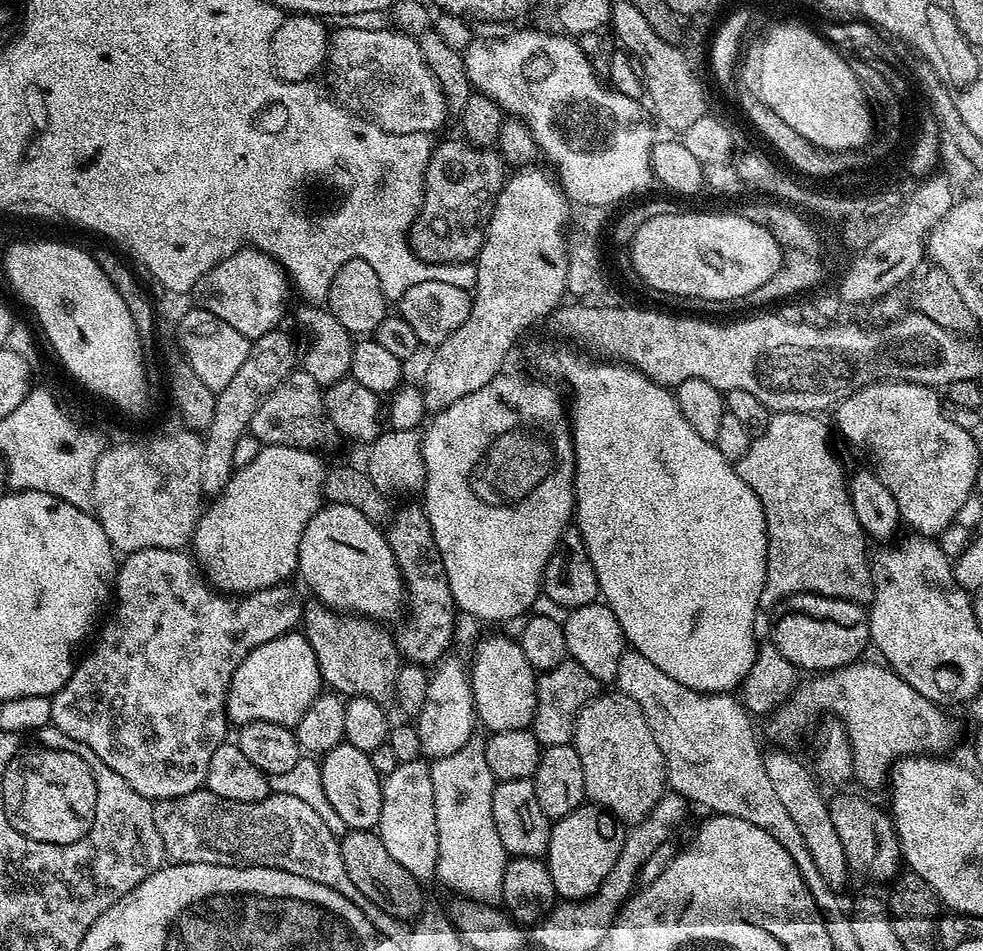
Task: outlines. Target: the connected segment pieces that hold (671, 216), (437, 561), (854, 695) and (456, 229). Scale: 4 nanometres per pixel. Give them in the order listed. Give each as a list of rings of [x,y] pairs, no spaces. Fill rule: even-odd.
[[[669,210],[642,222],[634,234],[630,245],[632,252],[632,268],[653,288],[656,292],[665,292],[668,296],[693,296],[696,300],[740,300],[743,301],[750,294],[750,290],[758,290],[758,286],[772,284],[776,279],[776,272],[780,270],[783,262],[783,254],[779,242],[774,238],[770,230],[742,218],[735,211],[732,212],[675,212]]]
[[[419,503],[408,504],[400,509],[397,507],[388,526],[388,545],[396,556],[396,565],[404,578],[407,603],[412,603],[408,621],[400,629],[395,629],[396,647],[400,649],[405,661],[432,666],[444,659],[451,649],[448,647],[452,644],[452,631],[456,628],[458,617],[456,603],[451,598],[452,591],[446,578],[442,554],[432,537],[428,515]]]
[[[857,662],[848,664],[845,668],[833,668],[830,672],[813,675],[809,684],[801,683],[790,699],[771,713],[772,736],[780,743],[777,745],[792,746],[788,744],[795,742],[799,732],[806,731],[808,724],[814,723],[815,725],[824,716],[823,712],[830,712],[826,714],[835,717],[848,732],[849,742],[852,745],[852,775],[855,782],[857,781],[864,788],[880,788],[883,784],[885,787],[889,783],[892,765],[897,760],[906,756],[939,757],[947,753],[944,751],[956,744],[956,724],[944,713],[947,711],[941,705],[918,694],[914,686],[906,683],[891,668],[880,662],[877,664],[864,663]]]
[[[459,139],[439,141],[433,147],[424,175],[424,204],[420,217],[412,223],[410,247],[430,264],[461,266],[467,260],[475,261],[484,245],[496,199],[504,188],[506,165],[499,151]]]

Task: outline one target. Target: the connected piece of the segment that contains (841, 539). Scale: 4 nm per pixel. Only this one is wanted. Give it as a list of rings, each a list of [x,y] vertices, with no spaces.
[[[811,412],[775,413],[764,431],[753,439],[746,454],[742,454],[742,458],[734,464],[742,482],[746,482],[746,486],[758,494],[768,523],[768,565],[760,599],[764,606],[776,604],[783,596],[796,596],[799,592],[833,596],[836,600],[853,600],[856,604],[864,605],[874,598],[869,541],[858,518],[854,518],[854,506],[850,506],[848,493],[848,476],[828,445],[828,428],[820,420],[823,419]]]

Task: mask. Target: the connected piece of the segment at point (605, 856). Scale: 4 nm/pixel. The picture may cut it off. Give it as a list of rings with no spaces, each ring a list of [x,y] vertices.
[[[595,806],[575,808],[569,816],[553,823],[548,839],[546,863],[557,897],[567,902],[593,896],[598,886],[602,886],[606,874],[610,874],[610,866],[618,862],[625,835],[625,829],[611,812]]]

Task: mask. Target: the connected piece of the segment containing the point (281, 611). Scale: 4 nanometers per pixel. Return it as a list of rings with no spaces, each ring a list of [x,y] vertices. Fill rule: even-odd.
[[[147,548],[129,552],[119,561],[114,585],[116,613],[113,614],[112,621],[101,630],[96,649],[84,661],[81,659],[73,667],[72,676],[61,686],[60,691],[51,697],[51,727],[74,738],[74,742],[90,746],[90,750],[94,750],[94,754],[102,758],[102,762],[106,762],[110,770],[114,770],[114,774],[122,774],[122,778],[126,778],[126,782],[130,782],[130,786],[134,786],[138,794],[153,802],[173,800],[182,794],[190,794],[205,787],[210,770],[210,757],[214,755],[214,750],[218,750],[220,744],[229,739],[228,687],[234,678],[234,670],[238,670],[238,666],[244,661],[246,654],[250,654],[250,650],[299,629],[304,618],[305,601],[300,600],[299,594],[294,589],[288,588],[287,583],[275,584],[272,588],[263,588],[247,594],[225,594],[208,583],[199,563],[186,553],[187,551],[174,548]]]

